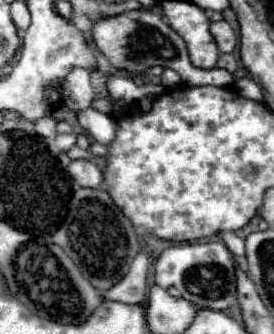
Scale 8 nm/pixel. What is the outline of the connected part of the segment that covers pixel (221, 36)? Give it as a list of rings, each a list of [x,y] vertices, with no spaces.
[[[212,21],[210,25],[210,33],[214,37],[214,41],[218,43],[220,53],[232,53],[232,49],[236,47],[236,33],[230,27],[228,21]]]

